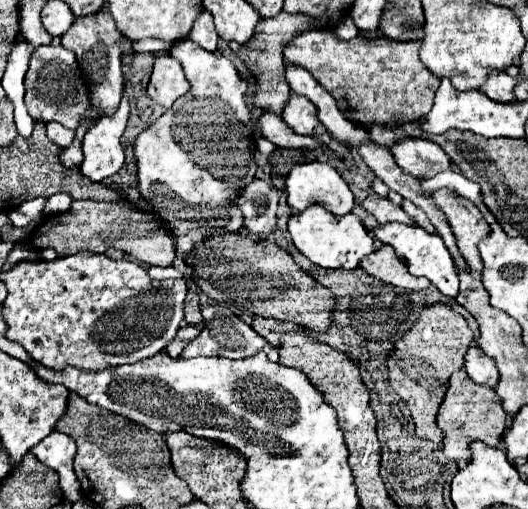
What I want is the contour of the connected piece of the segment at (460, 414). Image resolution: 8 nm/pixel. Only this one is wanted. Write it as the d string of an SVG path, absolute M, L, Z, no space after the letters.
M458 370L452 374L450 388L438 410L438 426L444 432L444 454L450 460L468 462L472 458L472 452L470 452L472 442L480 440L492 448L498 446L498 442L502 440L502 432L506 428L506 414L492 388L478 386L468 378L464 370Z

